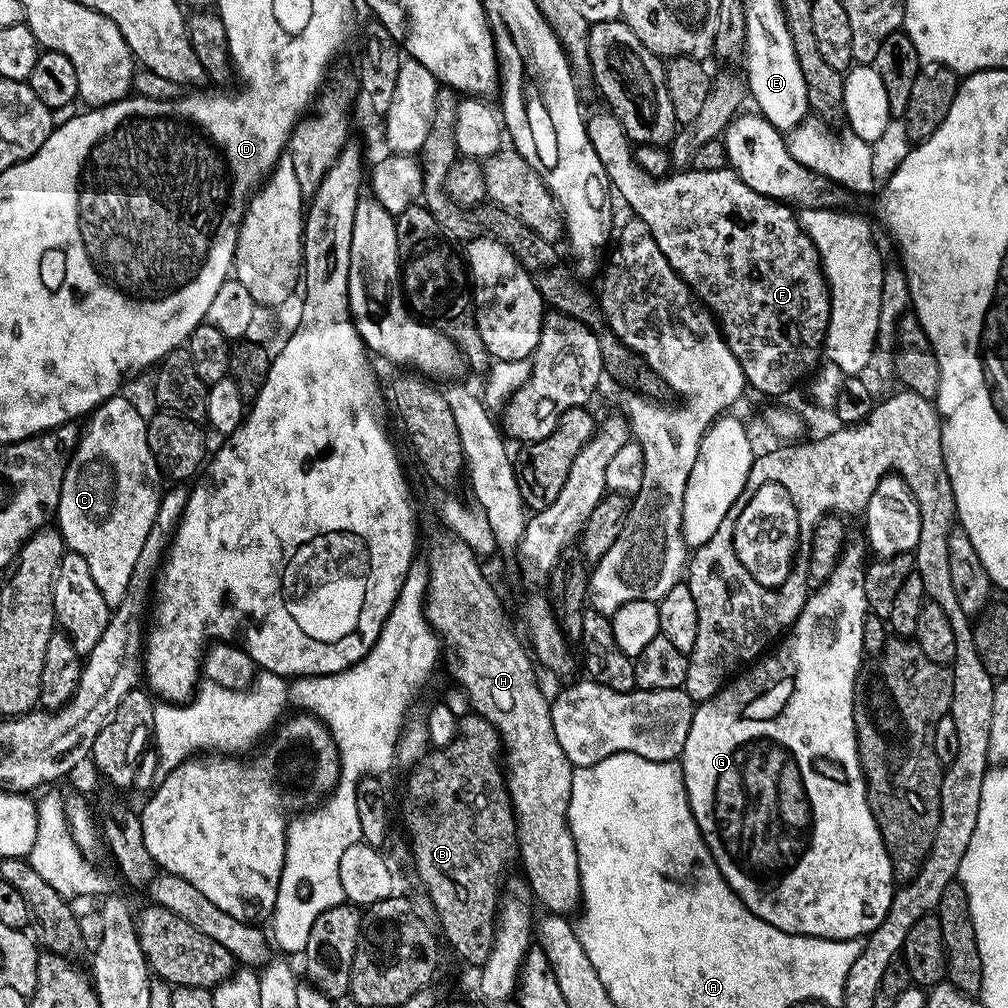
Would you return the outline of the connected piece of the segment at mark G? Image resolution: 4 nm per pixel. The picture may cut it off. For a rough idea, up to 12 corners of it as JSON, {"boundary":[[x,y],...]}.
{"boundary":[[863,539],[695,705],[690,810],[762,922],[855,940],[892,863],[860,770]]}

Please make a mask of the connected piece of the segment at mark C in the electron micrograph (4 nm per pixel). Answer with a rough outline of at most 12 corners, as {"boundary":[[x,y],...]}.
{"boundary":[[124,394],[87,417],[54,520],[109,606],[162,473]]}

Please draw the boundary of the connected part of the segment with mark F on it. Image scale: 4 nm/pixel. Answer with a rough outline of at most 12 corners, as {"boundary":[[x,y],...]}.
{"boundary":[[610,110],[588,137],[716,317],[747,387],[821,363],[820,255],[729,167],[651,177]]}

